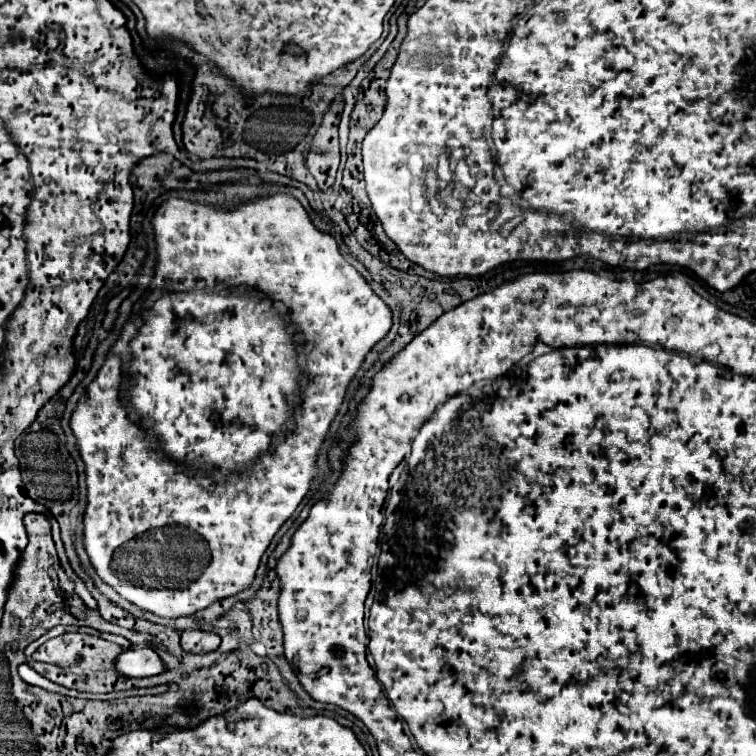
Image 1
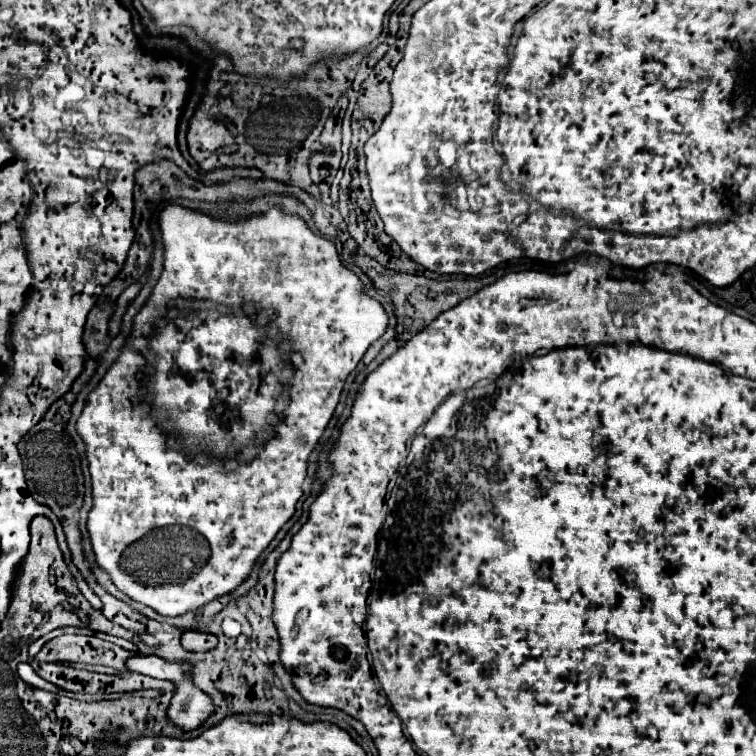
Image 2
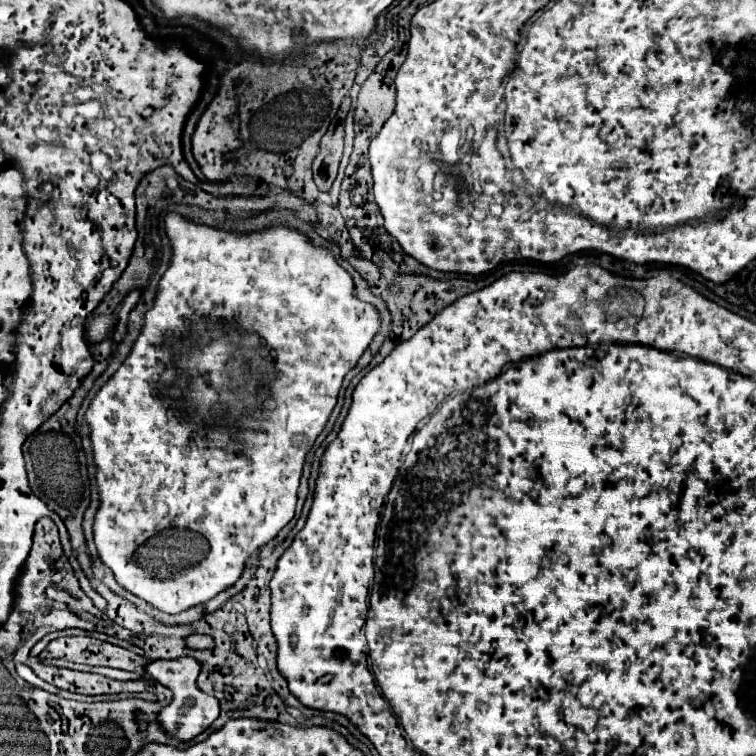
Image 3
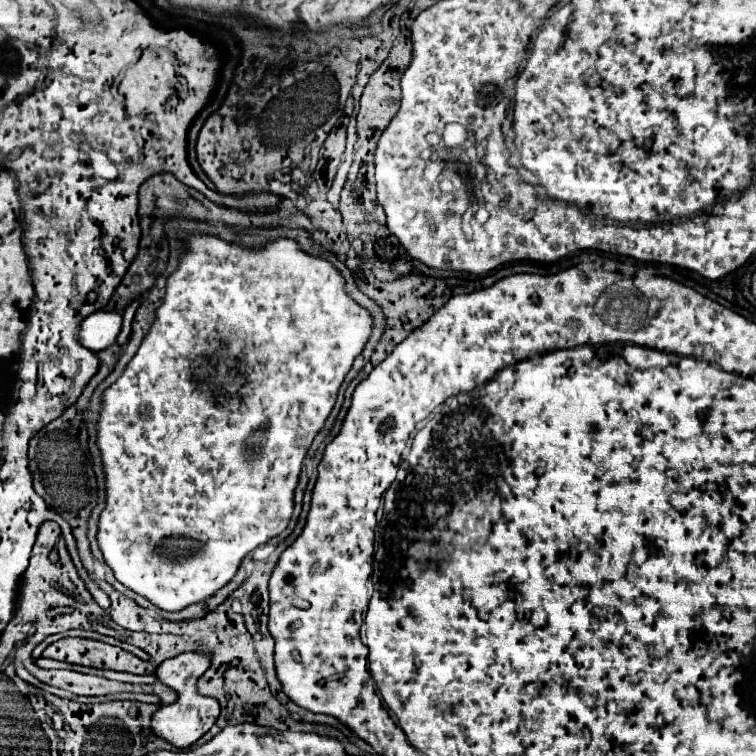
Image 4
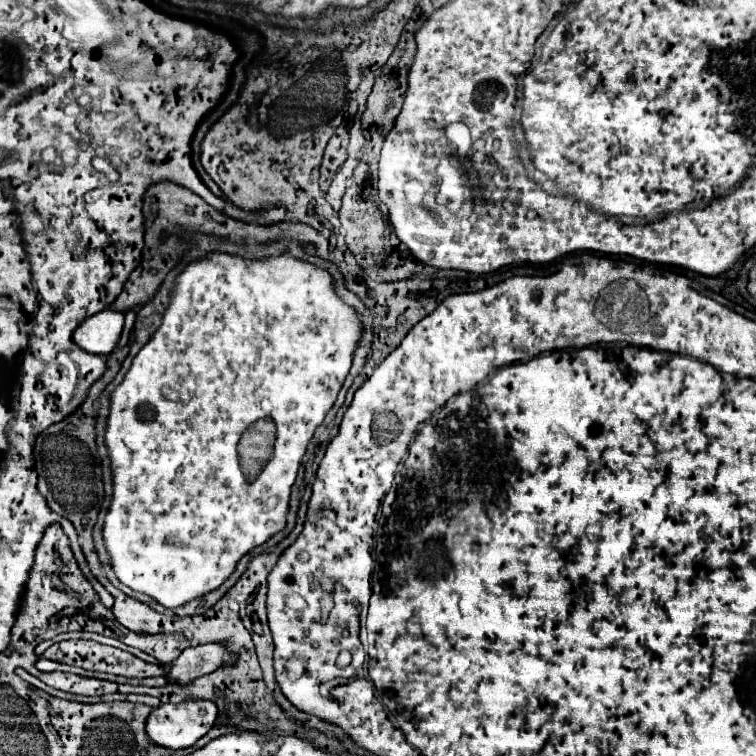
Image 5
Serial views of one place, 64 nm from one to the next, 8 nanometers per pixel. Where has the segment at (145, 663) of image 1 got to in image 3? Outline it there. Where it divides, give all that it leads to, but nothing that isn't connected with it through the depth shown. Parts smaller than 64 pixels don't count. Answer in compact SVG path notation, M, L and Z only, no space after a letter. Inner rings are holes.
M182 656L182 658L174 658L174 660L156 660L156 662L150 662L146 666L146 674L168 686L173 692L173 699L171 703L160 710L160 726L166 734L178 738L180 742L190 742L192 738L196 738L198 734L202 734L206 728L212 726L212 722L218 718L220 714L220 704L214 696L208 696L204 694L198 686L196 686L196 678L202 670L202 664L196 660L196 658L188 658L188 656Z

